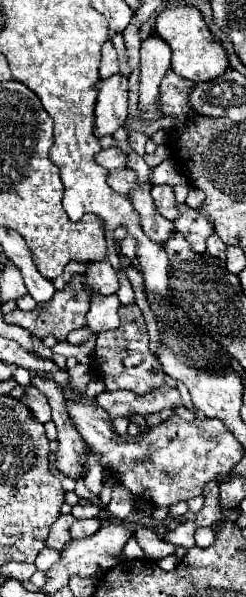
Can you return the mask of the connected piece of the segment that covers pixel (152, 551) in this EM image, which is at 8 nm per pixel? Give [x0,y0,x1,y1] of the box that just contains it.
[134,527,176,559]

